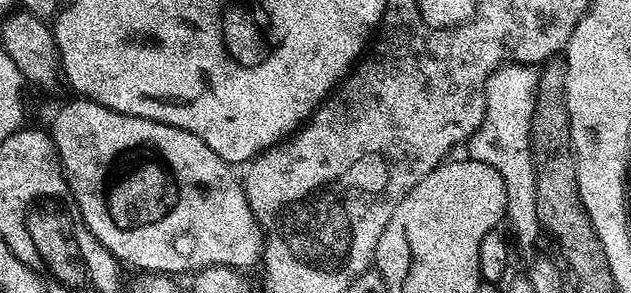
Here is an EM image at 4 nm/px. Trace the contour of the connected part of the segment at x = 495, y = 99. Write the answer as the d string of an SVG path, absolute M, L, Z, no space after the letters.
M505 63L489 74L484 87L484 121L471 140L467 141L466 149L468 148L467 155L471 159L498 170L506 186L506 224L512 227L511 239L515 247L517 244L522 251L528 252L535 246L536 239L542 236L536 205L536 168L532 164L532 115L540 74L533 65L511 63Z

